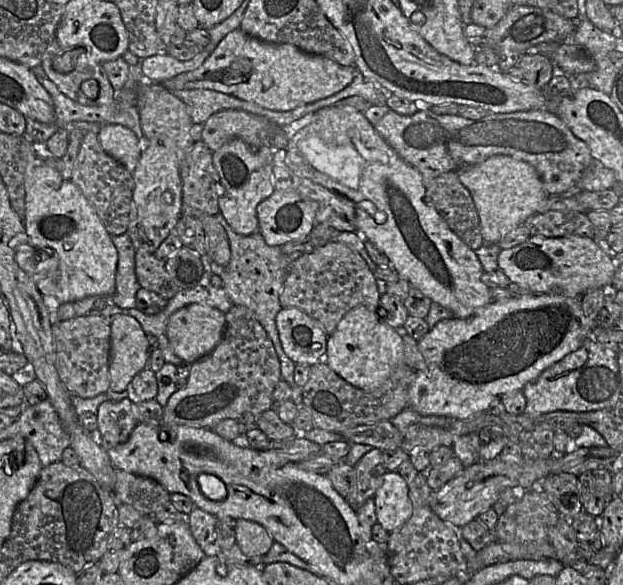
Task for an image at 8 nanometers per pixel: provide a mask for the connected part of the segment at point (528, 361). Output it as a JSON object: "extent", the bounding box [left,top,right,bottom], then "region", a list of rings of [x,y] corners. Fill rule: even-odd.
{"extent":[408,293,596,420],"region":[[[559,293],[528,294],[490,302],[469,318],[453,317],[439,321],[417,342],[425,368],[416,371],[408,395],[408,406],[422,416],[442,416],[464,420],[482,412],[495,400],[513,391],[523,390],[543,371],[579,349],[592,336],[596,321],[585,315],[581,297]]]}

